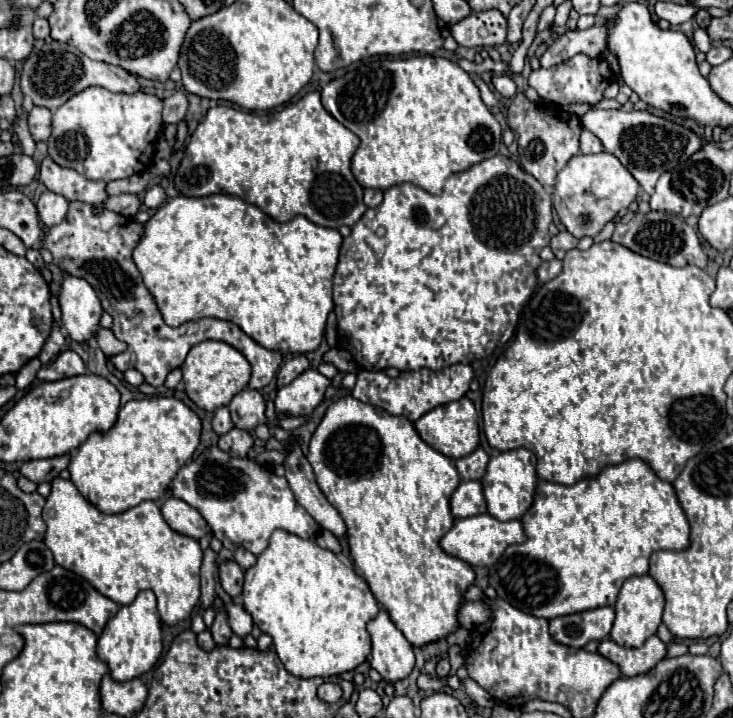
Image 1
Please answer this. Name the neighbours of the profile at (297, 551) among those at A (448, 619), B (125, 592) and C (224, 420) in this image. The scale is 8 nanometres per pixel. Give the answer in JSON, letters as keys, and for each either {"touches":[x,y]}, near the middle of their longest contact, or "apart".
{"A":{"touches":[368,585]},"B":"apart","C":"apart"}

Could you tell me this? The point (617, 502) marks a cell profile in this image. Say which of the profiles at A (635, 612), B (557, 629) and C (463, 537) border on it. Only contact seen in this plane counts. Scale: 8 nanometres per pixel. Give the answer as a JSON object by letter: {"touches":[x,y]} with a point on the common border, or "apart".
{"A":{"touches":[624,582]},"B":{"touches":[581,611]},"C":{"touches":[512,544]}}

